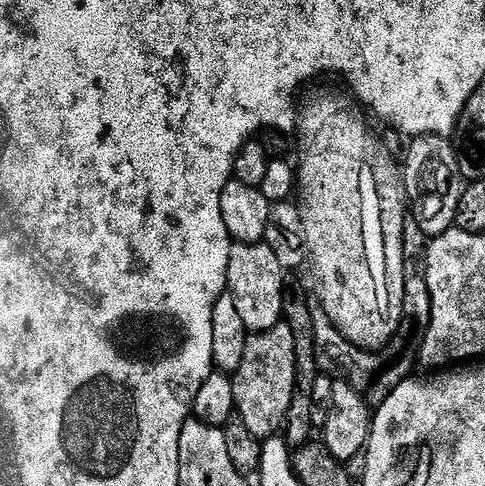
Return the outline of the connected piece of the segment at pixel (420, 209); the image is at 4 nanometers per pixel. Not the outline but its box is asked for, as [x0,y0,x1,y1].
[401,133,465,238]

